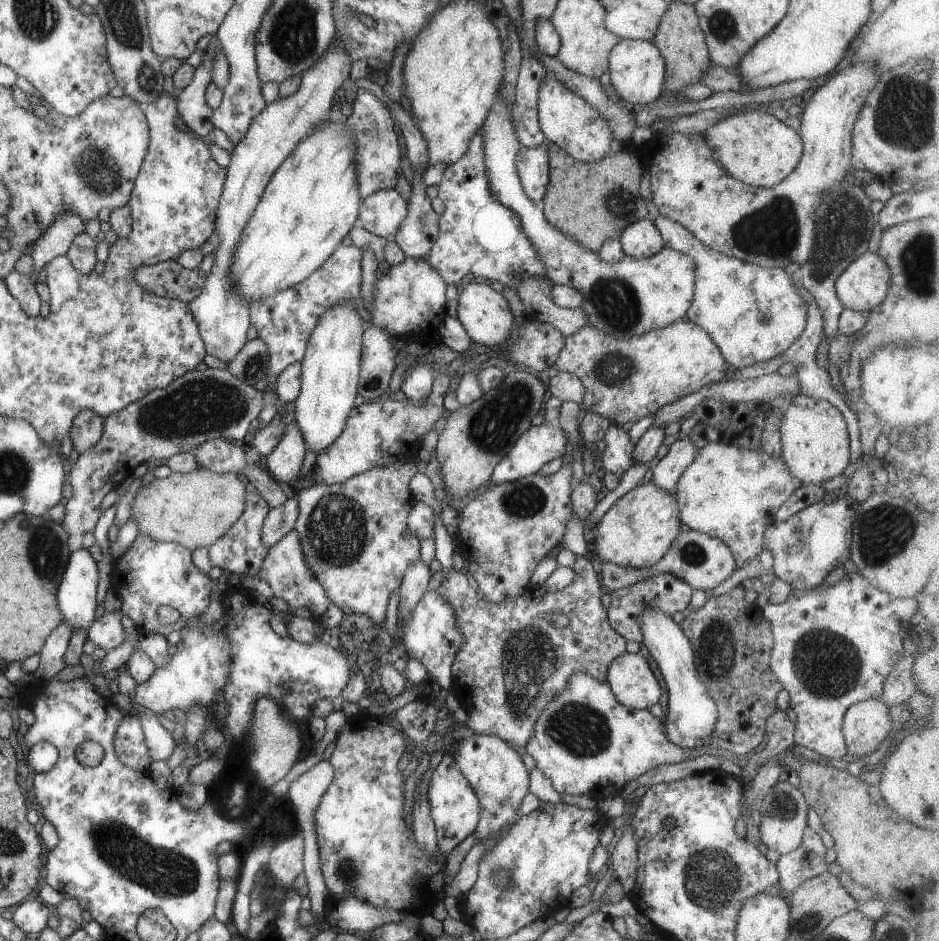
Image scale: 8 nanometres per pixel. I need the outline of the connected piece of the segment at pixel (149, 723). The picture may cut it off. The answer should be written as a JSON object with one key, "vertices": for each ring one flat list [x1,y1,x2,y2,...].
{"vertices":[[140,709,137,717,140,719,148,754,153,761,168,761,177,744,172,735,161,724,161,719,150,709]]}

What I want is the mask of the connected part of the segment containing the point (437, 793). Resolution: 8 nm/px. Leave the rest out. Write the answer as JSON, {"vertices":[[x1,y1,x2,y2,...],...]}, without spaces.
{"vertices":[[446,752,442,761,432,772,427,792,427,800,430,804,430,814,434,819,439,852,448,858,450,852,474,833,481,816,480,801,466,777,456,766,456,761,451,752]]}

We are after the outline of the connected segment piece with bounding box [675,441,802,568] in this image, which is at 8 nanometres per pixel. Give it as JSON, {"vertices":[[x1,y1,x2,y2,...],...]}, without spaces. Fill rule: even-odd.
{"vertices":[[717,441,706,442,676,485,680,522,685,528,722,540,732,551,737,568,742,568,762,554,766,528,801,484,790,474,782,456,774,458,762,448,745,450]]}

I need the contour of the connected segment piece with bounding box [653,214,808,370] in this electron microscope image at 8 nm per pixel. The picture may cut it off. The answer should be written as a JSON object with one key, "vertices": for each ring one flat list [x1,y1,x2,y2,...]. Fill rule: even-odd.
{"vertices":[[662,214,653,223,664,247,680,251,694,260,694,298,686,316,710,334,729,365,742,370,772,360,800,338,807,325,808,302,798,293,794,285,796,278,788,274,786,264,781,268,766,268,714,252,684,226]]}

